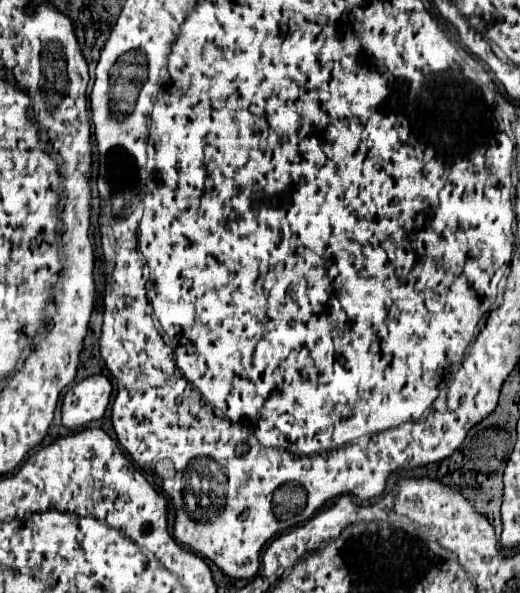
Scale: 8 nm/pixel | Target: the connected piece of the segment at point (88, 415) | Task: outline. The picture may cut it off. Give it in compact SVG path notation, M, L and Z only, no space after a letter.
M92 375L72 385L62 399L62 425L80 429L104 415L112 395L112 383L106 375Z

